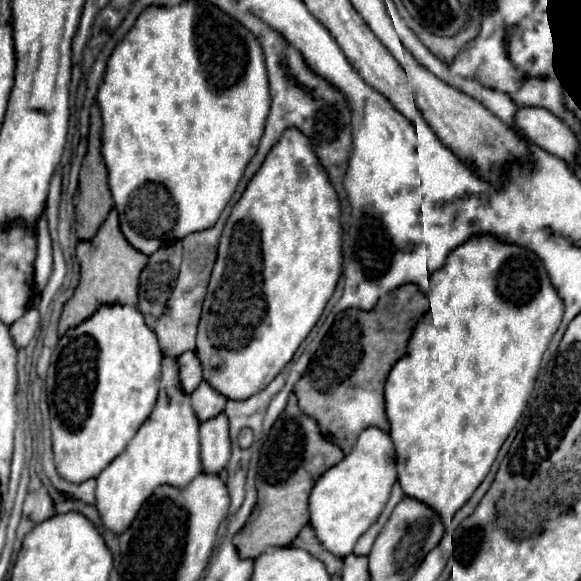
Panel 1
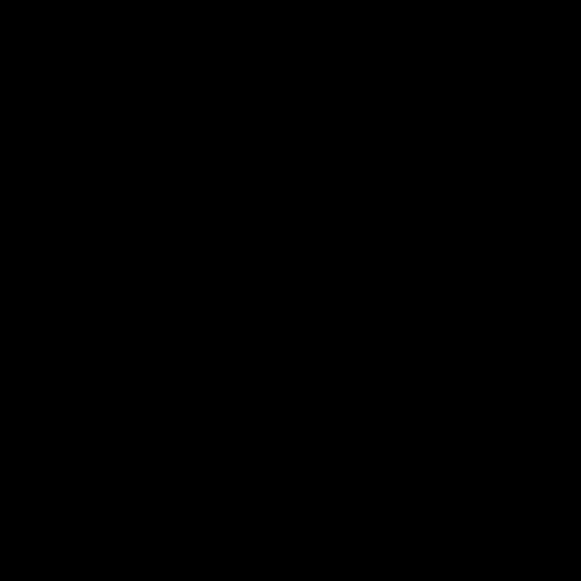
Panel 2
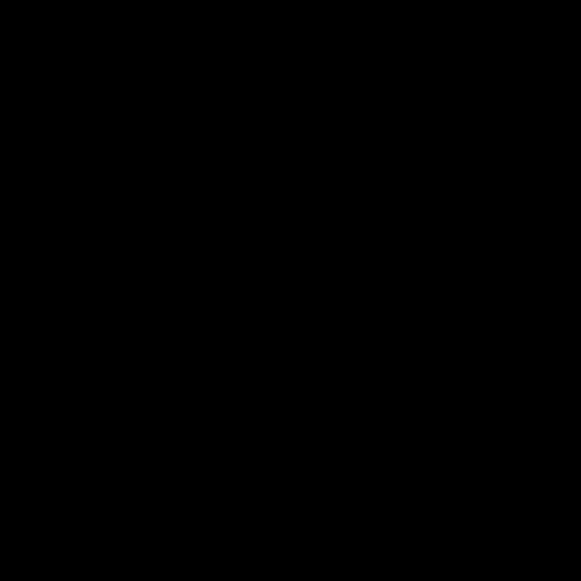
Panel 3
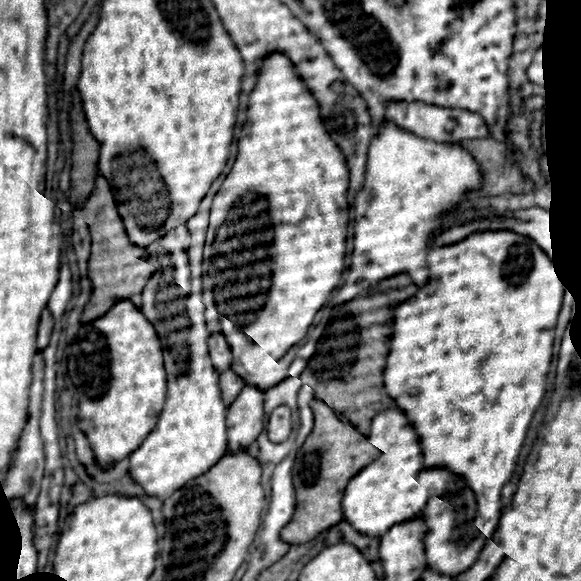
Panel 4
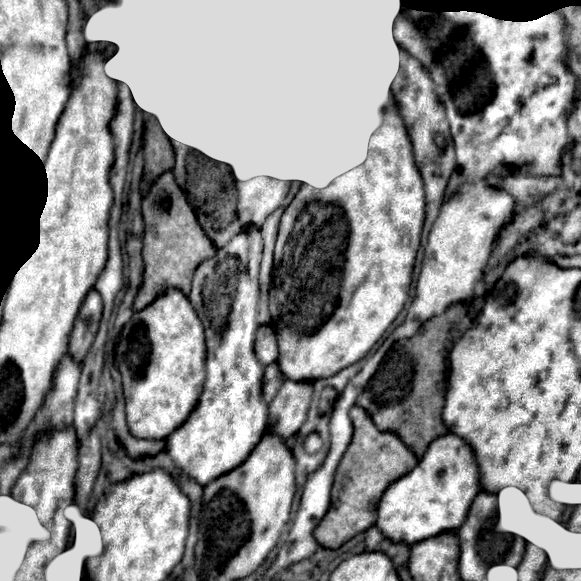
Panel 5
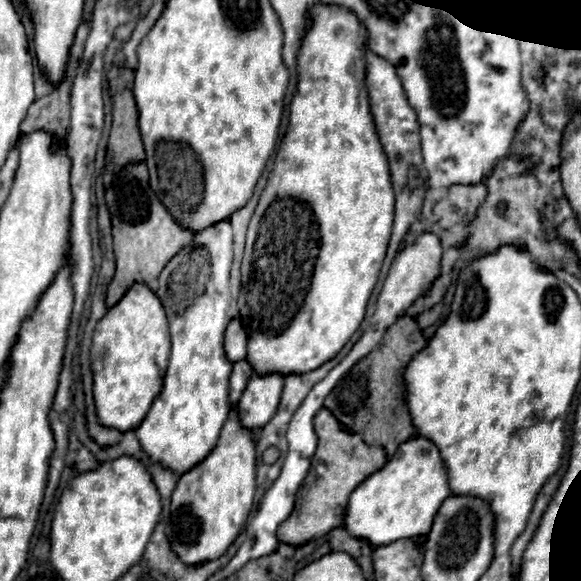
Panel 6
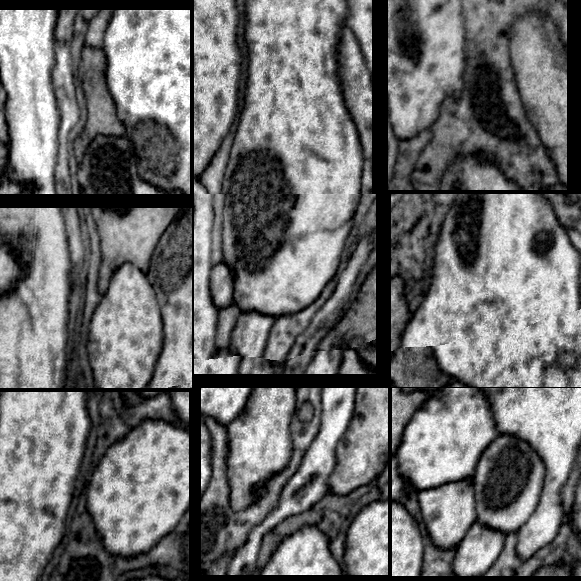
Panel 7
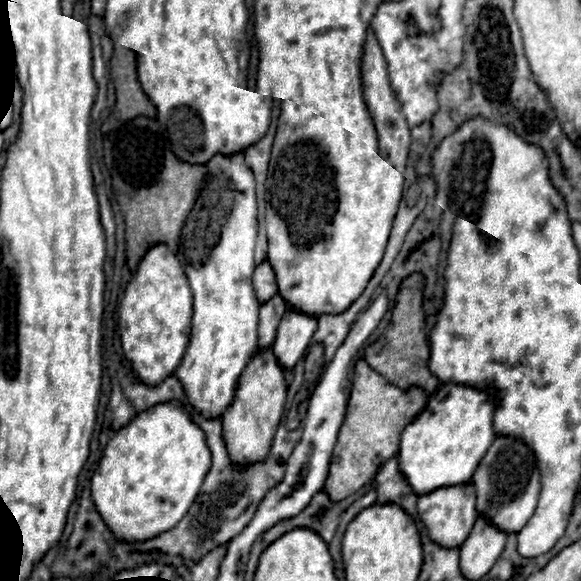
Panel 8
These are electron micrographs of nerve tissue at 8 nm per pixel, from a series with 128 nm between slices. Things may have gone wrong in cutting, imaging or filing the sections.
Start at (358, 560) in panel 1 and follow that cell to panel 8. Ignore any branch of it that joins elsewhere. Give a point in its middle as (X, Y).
(449, 513)

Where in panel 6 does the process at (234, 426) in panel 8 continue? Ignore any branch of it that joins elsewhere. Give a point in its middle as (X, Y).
(210, 503)

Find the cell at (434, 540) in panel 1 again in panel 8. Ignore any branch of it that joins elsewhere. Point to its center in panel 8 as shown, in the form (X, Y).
(508, 480)

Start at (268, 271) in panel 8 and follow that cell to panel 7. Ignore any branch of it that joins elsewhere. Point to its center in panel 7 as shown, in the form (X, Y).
(223, 279)

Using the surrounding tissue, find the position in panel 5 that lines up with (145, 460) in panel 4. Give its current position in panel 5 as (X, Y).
(178, 460)

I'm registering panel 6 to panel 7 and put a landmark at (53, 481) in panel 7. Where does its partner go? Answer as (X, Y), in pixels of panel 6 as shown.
(22, 493)

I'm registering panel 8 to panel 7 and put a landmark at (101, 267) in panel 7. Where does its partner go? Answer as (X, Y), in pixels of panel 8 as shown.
(131, 257)

